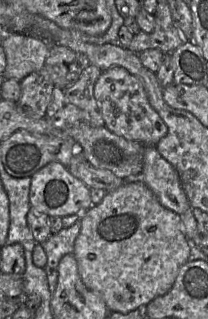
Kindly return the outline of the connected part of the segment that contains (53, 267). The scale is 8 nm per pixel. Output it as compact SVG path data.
M81 210L75 214L79 220L68 228L62 228L58 233L51 234L42 246L47 255L47 264L44 270L48 279L48 286L51 295L56 290L58 282L58 266L61 258L66 254L74 252L74 244L81 229L81 219L85 216L87 210Z

